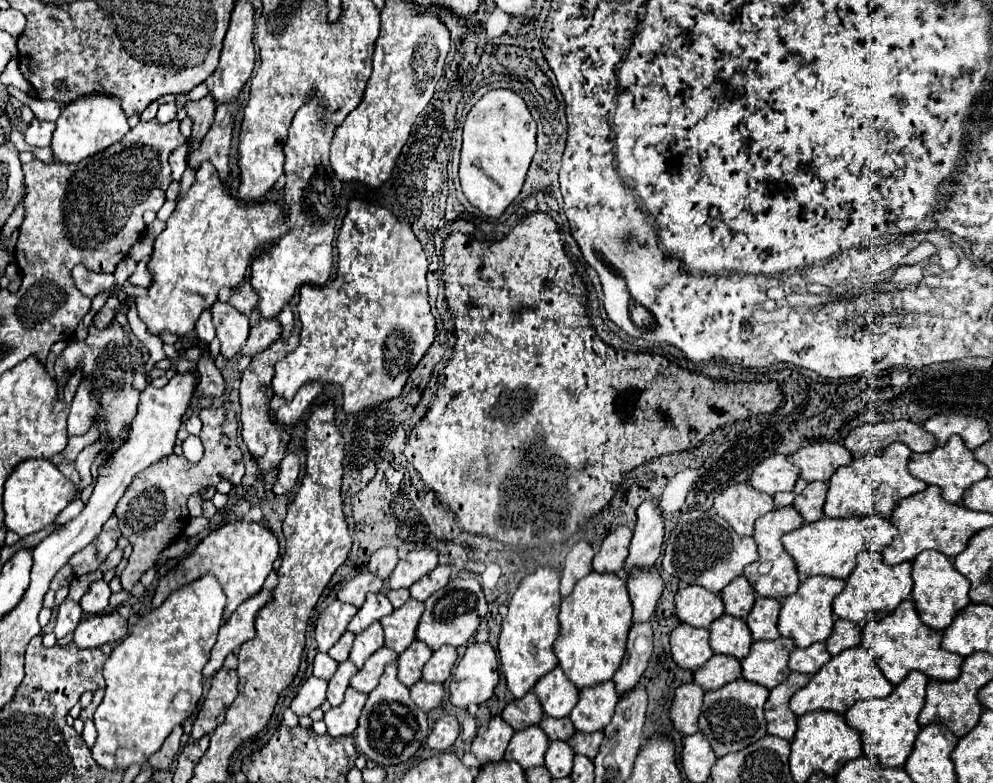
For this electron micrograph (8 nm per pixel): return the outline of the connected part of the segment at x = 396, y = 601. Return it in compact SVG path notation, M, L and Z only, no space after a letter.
M407 588L387 590L387 598L389 598L389 602L393 604L393 608L399 608L399 606L403 606L403 604L409 600L409 590L407 590Z

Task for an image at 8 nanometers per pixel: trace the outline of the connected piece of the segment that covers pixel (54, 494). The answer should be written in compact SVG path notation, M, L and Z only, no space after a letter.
M23 460L13 468L9 478L5 480L5 526L17 532L21 538L39 532L53 524L57 514L73 500L75 492L77 490L71 488L71 484L67 484L67 478L49 460Z

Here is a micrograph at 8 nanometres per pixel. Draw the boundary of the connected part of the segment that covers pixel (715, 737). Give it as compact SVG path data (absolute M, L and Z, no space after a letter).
M743 678L729 682L715 692L705 694L699 716L699 732L709 740L711 750L715 752L717 758L731 752L739 752L767 734L763 718L763 706L767 702L767 696L769 696L767 688L759 688L759 684L751 684Z

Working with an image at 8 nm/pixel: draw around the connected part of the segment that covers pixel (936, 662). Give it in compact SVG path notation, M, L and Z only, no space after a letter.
M905 600L903 604L899 604L899 608L895 608L893 614L885 616L881 620L867 622L863 628L861 644L873 656L873 660L881 668L883 676L893 686L897 686L913 670L923 672L931 680L955 680L955 676L959 676L959 664L963 662L963 658L959 658L951 652L945 652L941 648L941 638L943 638L943 632L931 630L919 620L913 600Z

